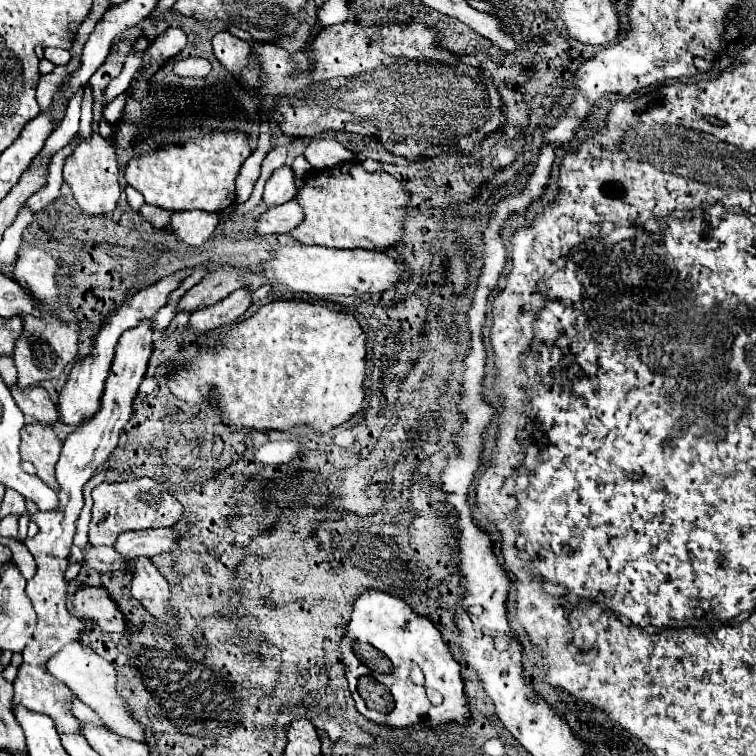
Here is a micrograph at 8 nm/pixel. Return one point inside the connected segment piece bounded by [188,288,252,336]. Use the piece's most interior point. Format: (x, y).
(227, 311)

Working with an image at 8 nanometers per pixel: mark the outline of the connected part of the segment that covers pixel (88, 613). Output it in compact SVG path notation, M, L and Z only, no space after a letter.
M82 588L74 594L74 608L76 612L94 624L100 626L100 630L118 634L126 630L126 616L120 612L116 602L110 598L106 588Z

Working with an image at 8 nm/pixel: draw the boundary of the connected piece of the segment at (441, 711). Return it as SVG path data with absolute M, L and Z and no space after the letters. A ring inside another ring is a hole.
M364 590L362 596L354 600L348 632L342 640L342 652L348 664L346 678L356 710L370 722L390 728L408 728L418 722L432 722L440 726L452 722L458 726L468 726L472 722L470 706L464 694L464 680L460 676L460 664L450 654L438 628L430 620L414 614L412 608L400 598L386 592ZM354 644L364 644L384 654L394 664L394 670L390 674L374 672L360 660L360 656L356 656ZM412 664L416 664L424 674L422 686L416 686L410 680Z

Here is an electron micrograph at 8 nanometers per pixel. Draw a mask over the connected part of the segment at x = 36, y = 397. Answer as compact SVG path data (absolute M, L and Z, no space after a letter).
M16 386L12 388L12 396L22 408L24 416L32 416L40 424L58 424L58 408L52 404L48 392L44 388L28 388L28 390L18 390Z

